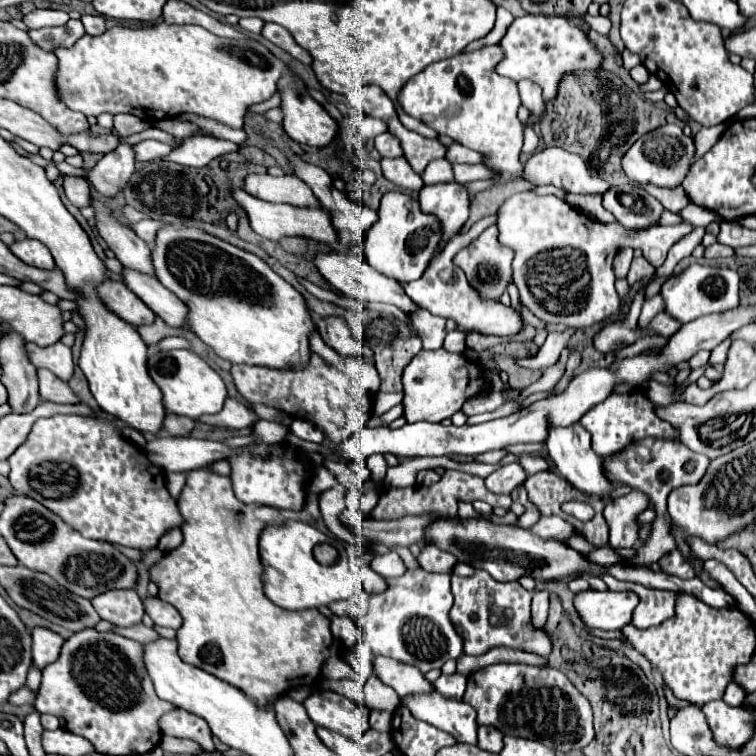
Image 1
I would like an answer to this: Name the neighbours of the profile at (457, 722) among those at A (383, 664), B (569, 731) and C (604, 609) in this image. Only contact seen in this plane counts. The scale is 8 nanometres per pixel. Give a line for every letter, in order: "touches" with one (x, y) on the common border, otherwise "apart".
A: touches (418, 694)
B: touches (474, 710)
C: apart

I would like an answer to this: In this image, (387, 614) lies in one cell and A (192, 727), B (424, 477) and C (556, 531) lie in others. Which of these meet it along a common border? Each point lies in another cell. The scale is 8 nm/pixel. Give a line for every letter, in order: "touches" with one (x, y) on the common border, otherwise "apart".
A: apart
B: apart
C: apart

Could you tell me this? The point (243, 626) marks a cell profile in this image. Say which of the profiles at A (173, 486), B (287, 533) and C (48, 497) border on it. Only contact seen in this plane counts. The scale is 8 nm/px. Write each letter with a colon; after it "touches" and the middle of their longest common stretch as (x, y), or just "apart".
A: touches (182, 487)
B: touches (263, 571)
C: touches (180, 513)

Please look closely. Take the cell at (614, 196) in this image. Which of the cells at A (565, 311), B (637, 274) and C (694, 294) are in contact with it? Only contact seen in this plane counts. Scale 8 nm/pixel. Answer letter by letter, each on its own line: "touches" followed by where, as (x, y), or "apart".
A: touches (633, 229)
B: apart
C: apart

